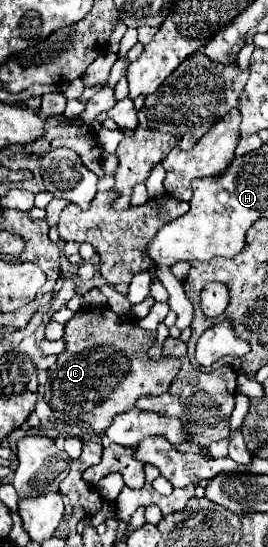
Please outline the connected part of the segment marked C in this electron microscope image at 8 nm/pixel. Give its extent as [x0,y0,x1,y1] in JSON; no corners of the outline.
[44,307,180,433]

